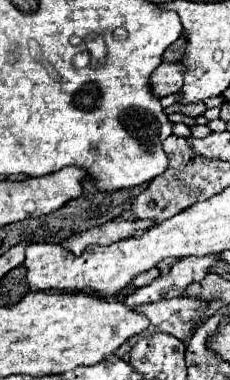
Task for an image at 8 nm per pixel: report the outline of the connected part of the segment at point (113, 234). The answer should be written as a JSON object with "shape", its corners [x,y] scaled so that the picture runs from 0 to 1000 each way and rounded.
{"shape":[[[504,571],[487,582],[461,582],[452,592],[417,592],[383,608],[313,618],[304,629],[278,629],[270,650],[313,661],[322,671],[348,671],[391,645],[487,645],[504,634],[591,624],[609,608],[635,608],[661,592],[670,592],[670,582],[643,582],[643,576],[565,582],[539,571]]]}

